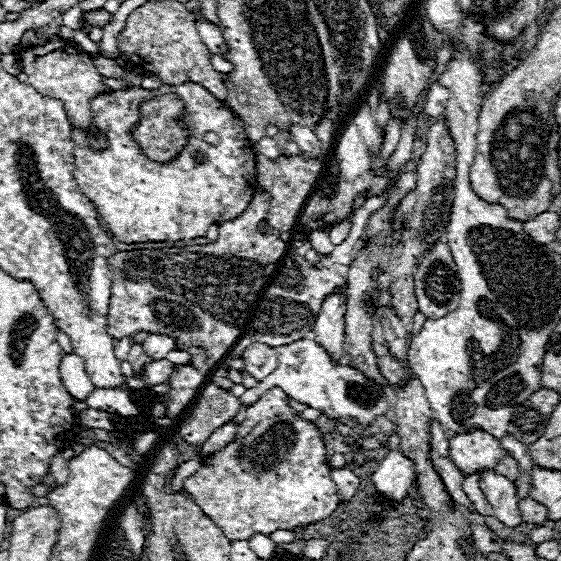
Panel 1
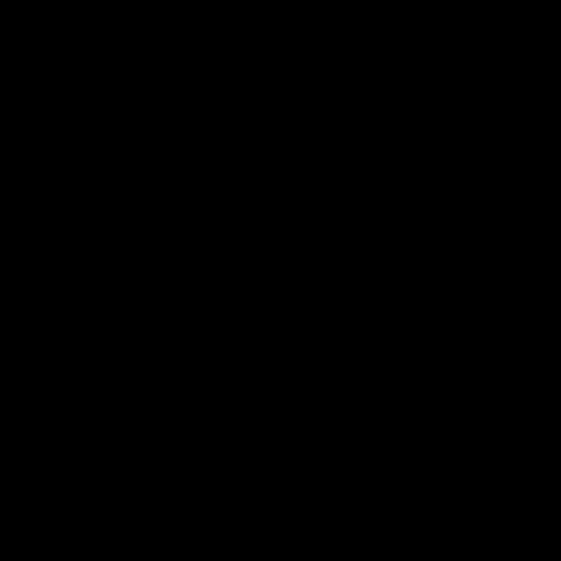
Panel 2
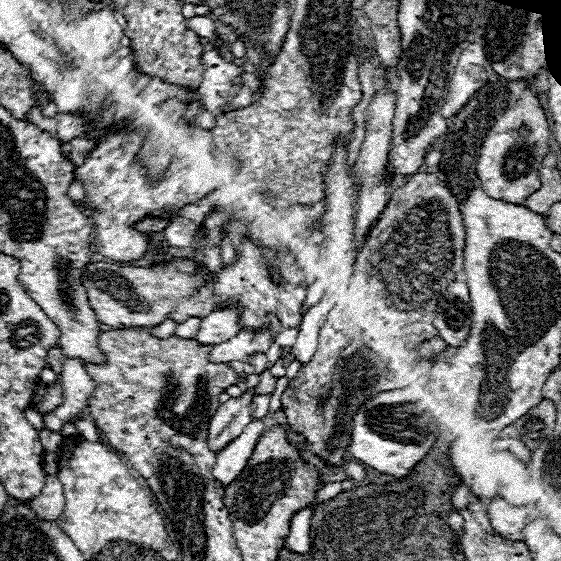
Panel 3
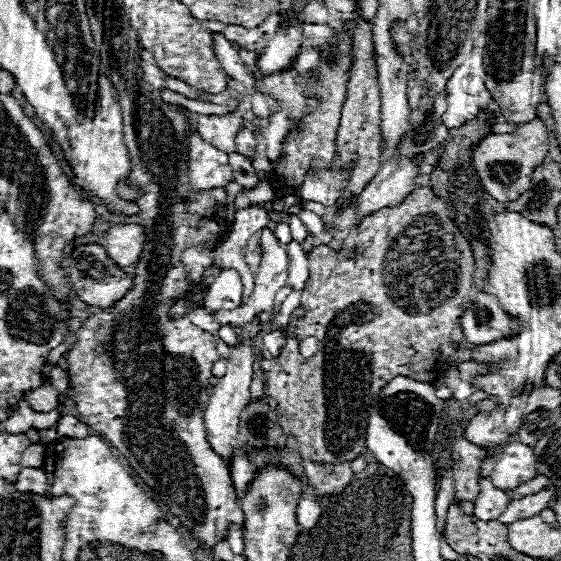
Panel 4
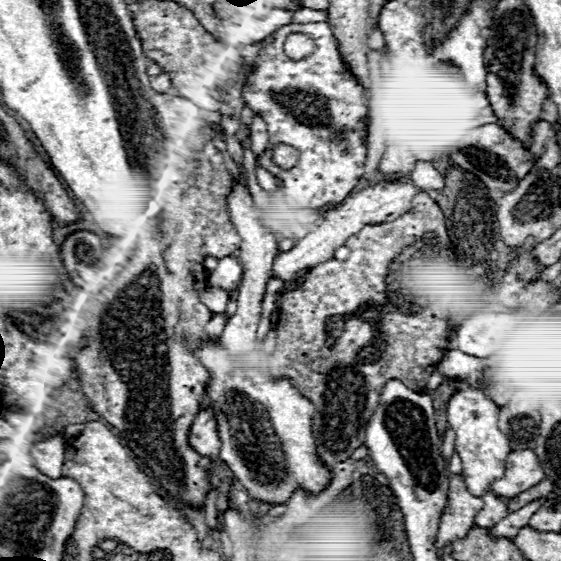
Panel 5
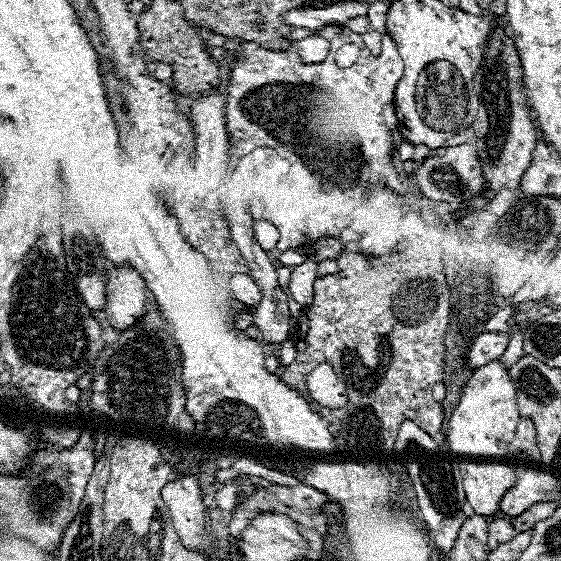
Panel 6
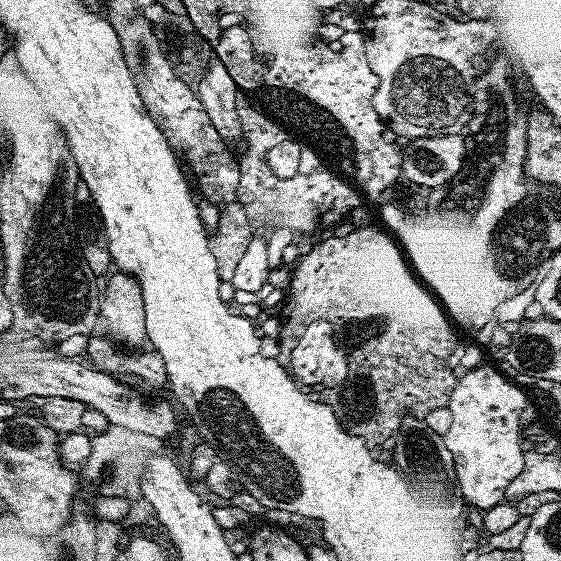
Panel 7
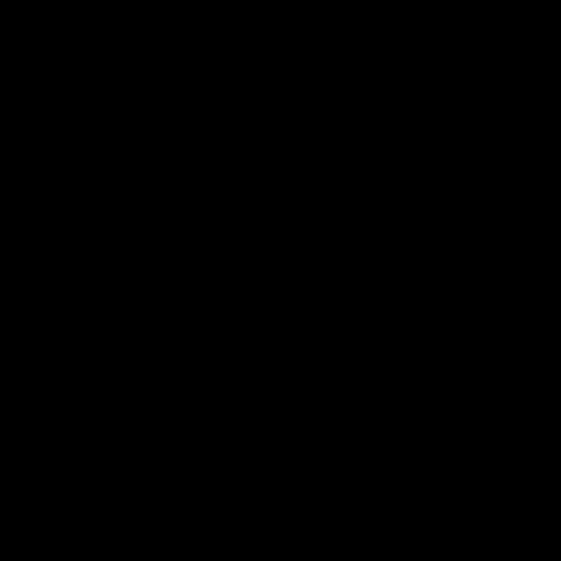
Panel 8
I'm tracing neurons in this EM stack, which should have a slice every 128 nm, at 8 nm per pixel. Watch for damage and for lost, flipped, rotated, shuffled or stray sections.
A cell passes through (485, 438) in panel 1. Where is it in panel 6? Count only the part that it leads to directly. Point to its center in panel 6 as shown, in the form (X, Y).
(534, 479)

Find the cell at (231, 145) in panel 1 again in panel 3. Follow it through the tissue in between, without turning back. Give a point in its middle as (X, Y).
(110, 166)

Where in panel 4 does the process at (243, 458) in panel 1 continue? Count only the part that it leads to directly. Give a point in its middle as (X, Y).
(271, 507)

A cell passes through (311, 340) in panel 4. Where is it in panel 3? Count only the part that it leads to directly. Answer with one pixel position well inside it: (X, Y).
(306, 344)

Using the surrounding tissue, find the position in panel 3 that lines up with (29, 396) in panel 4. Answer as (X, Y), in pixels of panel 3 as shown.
(40, 395)

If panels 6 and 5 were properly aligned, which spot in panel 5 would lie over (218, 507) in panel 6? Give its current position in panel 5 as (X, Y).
(233, 546)

